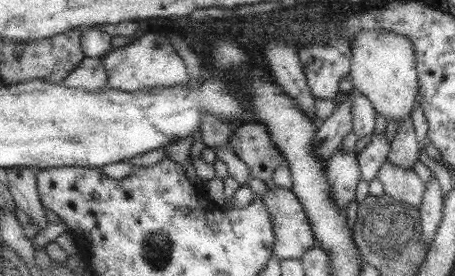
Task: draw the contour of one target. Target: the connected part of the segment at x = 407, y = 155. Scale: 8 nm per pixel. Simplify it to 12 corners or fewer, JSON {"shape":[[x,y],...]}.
{"shape":[[414,118],[398,129],[390,162],[413,169],[420,160]]}

